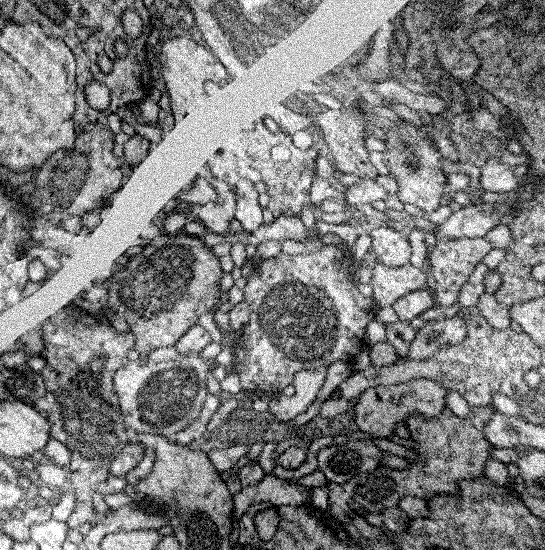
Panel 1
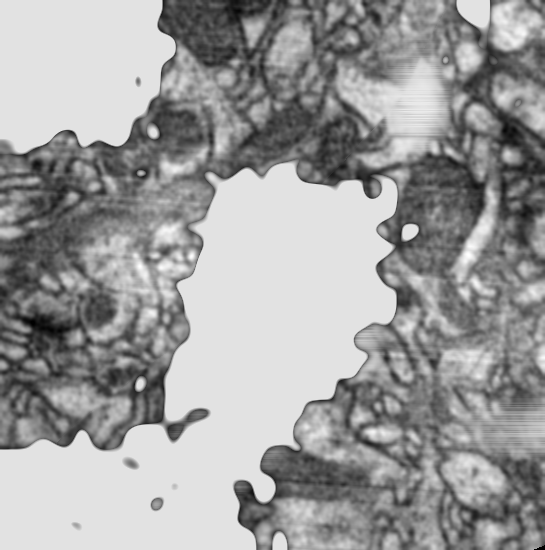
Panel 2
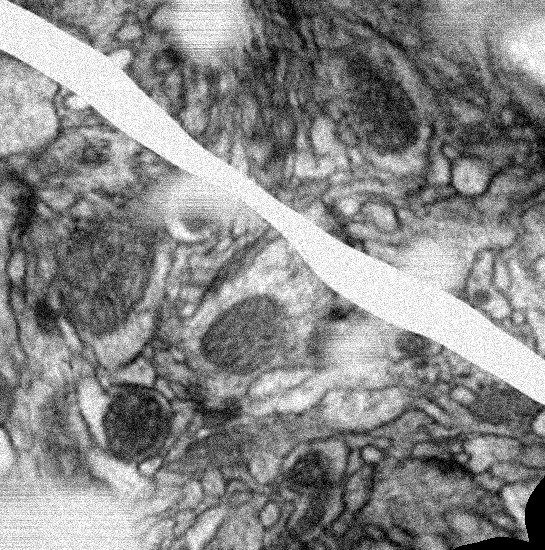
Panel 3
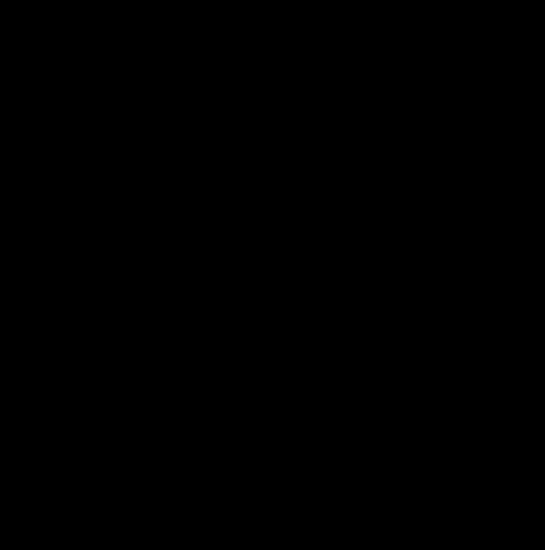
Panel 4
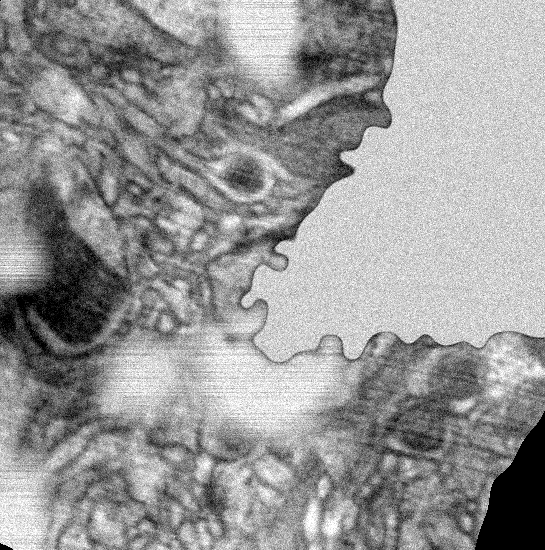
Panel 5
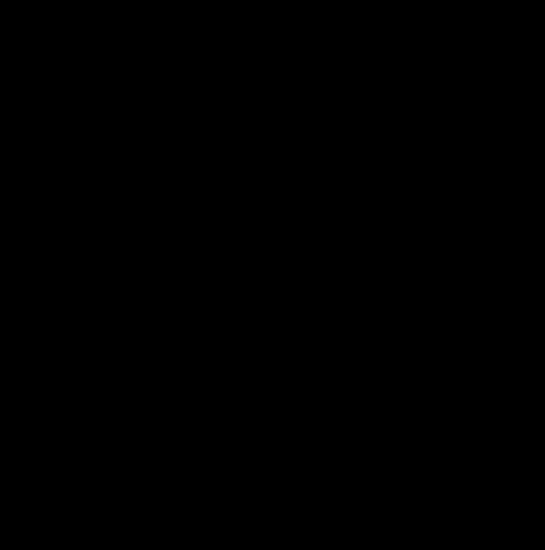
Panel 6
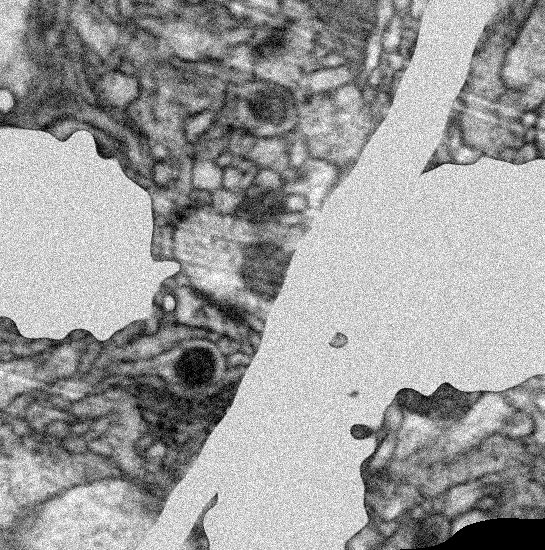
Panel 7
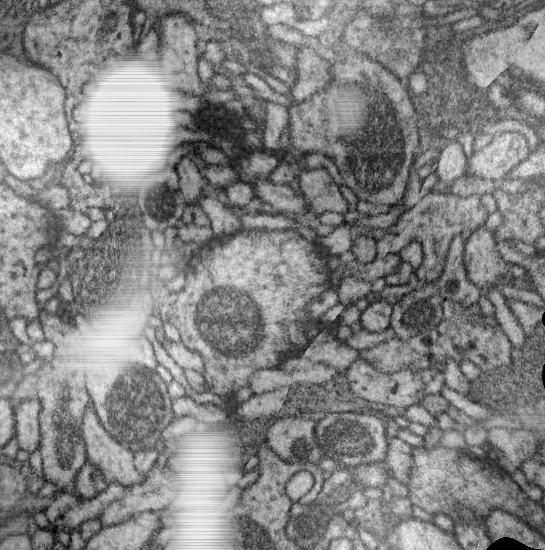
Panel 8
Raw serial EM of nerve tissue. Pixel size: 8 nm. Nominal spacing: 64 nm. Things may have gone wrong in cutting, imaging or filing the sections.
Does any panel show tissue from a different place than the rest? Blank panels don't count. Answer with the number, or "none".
none

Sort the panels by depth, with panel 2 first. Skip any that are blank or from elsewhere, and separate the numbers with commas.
2, 5, 7, 8, 3, 1

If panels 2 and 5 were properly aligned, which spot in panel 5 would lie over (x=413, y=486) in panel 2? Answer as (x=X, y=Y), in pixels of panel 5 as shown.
(x=30, y=117)

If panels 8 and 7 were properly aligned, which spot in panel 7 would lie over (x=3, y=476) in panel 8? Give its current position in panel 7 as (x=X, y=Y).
(x=514, y=504)

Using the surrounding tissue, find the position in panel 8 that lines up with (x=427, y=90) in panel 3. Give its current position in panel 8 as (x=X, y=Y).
(x=412, y=117)

